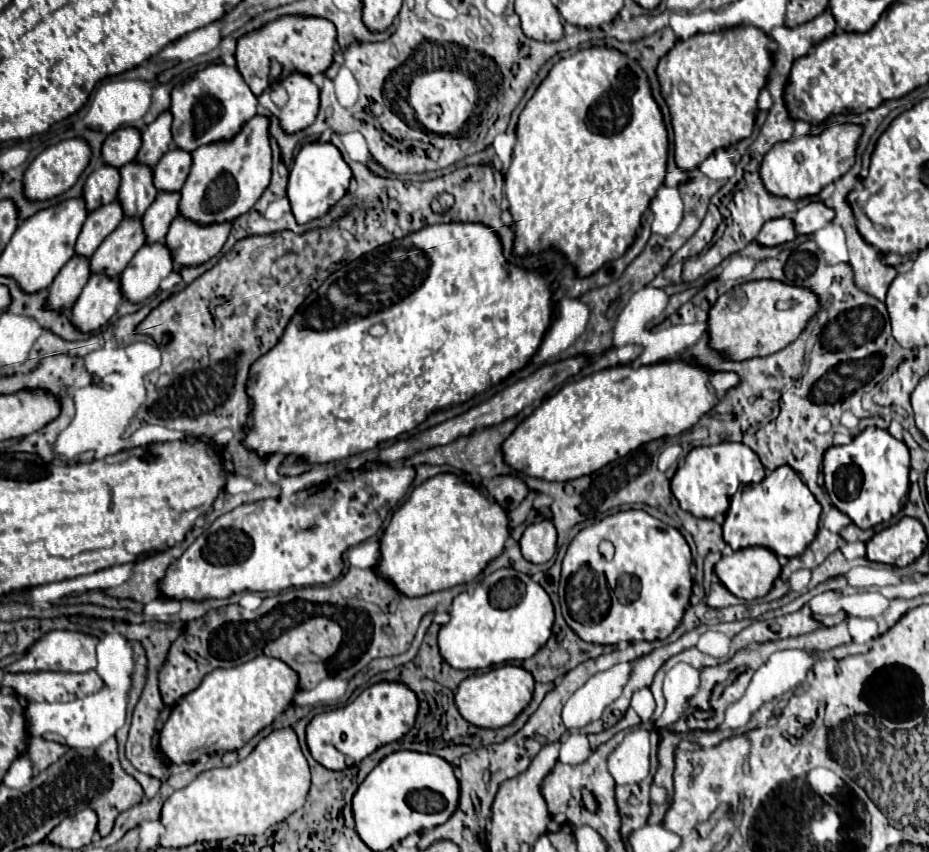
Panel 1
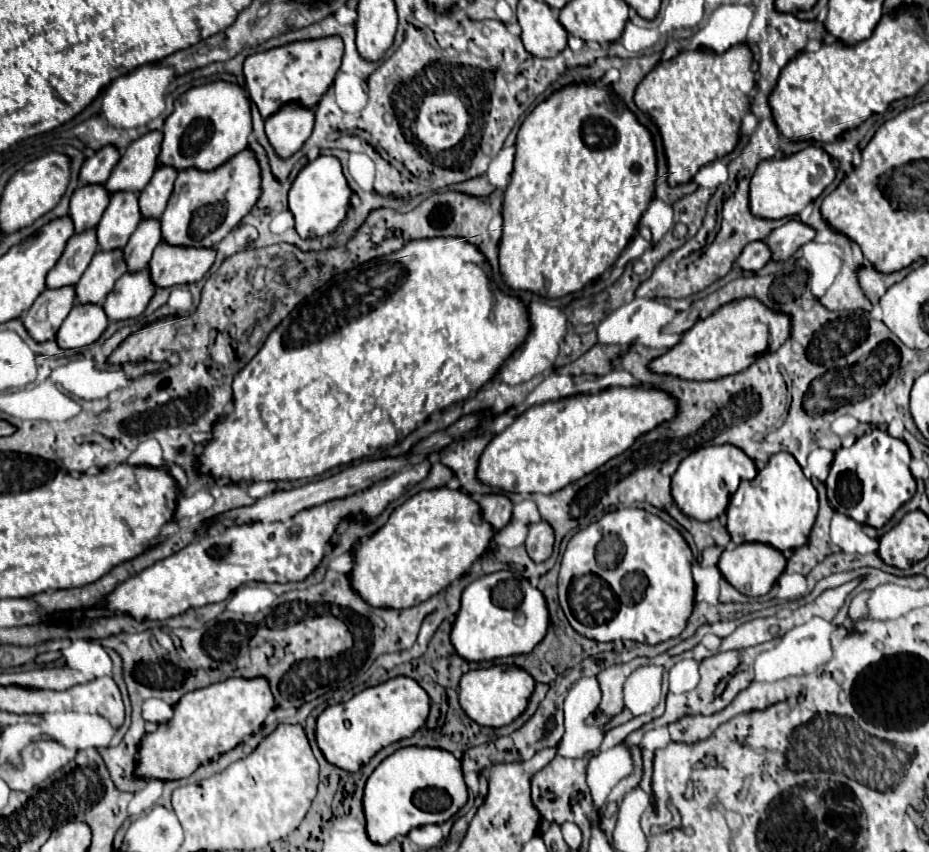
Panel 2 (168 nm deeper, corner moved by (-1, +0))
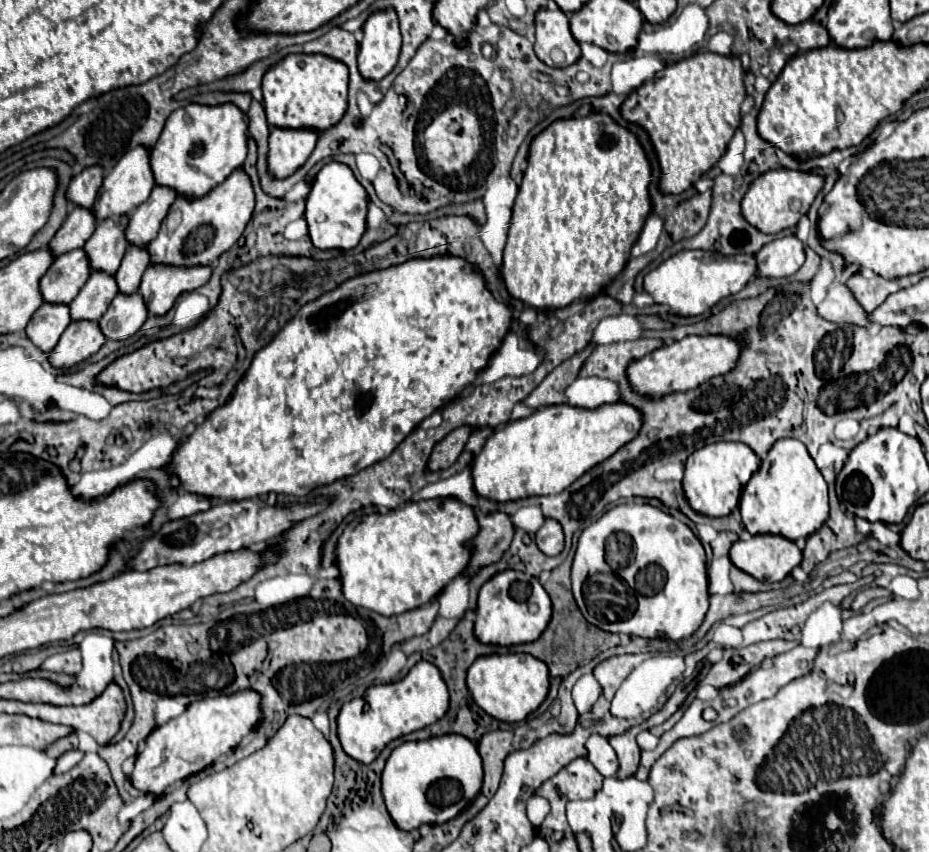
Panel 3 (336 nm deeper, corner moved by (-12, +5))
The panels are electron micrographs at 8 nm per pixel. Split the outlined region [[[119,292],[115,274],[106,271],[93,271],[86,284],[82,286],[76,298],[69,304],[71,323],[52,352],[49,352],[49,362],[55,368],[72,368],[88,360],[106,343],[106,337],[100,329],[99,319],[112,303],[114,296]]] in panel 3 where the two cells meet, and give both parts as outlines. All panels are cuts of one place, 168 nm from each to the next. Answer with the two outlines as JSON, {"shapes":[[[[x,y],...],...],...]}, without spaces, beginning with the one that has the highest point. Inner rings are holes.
{"shapes":[[[[93,271],[69,304],[71,320],[99,320],[118,292],[115,274]]],[[[71,320],[52,352],[49,362],[55,368],[72,368],[88,360],[106,343],[99,320]]]]}

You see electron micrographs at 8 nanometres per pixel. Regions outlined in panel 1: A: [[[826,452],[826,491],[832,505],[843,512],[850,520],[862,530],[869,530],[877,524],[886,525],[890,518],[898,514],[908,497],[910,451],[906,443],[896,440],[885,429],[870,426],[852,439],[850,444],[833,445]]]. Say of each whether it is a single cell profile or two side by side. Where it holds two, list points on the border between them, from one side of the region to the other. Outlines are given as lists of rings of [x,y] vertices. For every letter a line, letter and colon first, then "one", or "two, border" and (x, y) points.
A: one

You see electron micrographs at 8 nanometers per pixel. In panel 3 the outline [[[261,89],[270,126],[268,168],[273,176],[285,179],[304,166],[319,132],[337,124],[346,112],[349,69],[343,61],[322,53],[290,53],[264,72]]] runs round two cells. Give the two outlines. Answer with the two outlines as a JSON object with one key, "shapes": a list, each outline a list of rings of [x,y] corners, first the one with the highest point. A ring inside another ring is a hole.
{"shapes":[[[[290,53],[271,64],[264,72],[261,89],[270,127],[311,127],[321,132],[337,124],[346,112],[349,69],[343,61],[322,53]]],[[[311,127],[269,128],[268,168],[273,176],[285,179],[304,166],[314,151],[319,132]]]]}

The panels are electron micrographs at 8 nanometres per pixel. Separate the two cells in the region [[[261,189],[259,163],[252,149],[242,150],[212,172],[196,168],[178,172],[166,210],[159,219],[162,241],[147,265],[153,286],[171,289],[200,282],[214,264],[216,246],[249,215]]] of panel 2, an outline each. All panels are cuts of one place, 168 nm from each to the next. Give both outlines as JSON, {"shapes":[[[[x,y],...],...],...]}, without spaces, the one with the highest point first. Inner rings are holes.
{"shapes":[[[[252,149],[242,150],[212,172],[196,168],[178,172],[166,210],[159,219],[162,242],[182,248],[215,249],[249,215],[261,189],[259,163]]],[[[161,241],[155,247],[147,269],[153,286],[171,289],[200,282],[215,259],[215,249],[182,248]]]]}

